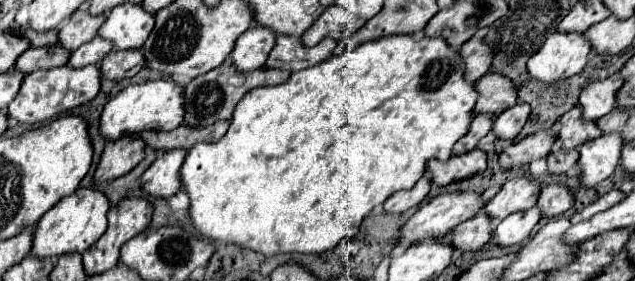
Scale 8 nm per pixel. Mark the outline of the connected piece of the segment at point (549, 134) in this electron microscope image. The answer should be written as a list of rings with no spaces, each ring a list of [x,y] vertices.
[[[554,128],[536,132],[516,144],[510,144],[498,158],[502,170],[512,170],[512,168],[522,168],[528,166],[532,160],[546,158],[554,146]]]

